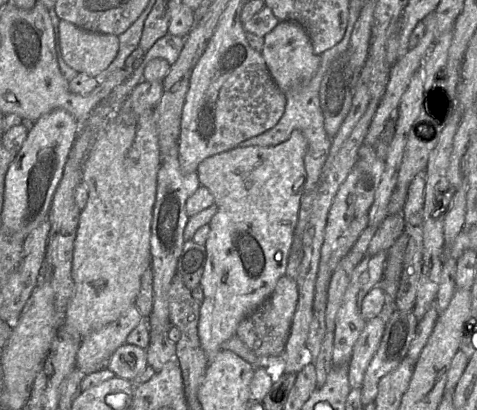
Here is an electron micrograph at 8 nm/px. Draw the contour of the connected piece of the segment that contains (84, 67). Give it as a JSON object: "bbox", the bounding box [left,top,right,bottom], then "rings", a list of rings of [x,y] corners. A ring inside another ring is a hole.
{"bbox":[58,19,119,78],"rings":[[[60,19],[58,27],[64,61],[78,73],[103,78],[103,73],[114,61],[119,51],[119,37],[114,34],[87,31],[62,19]]]}

